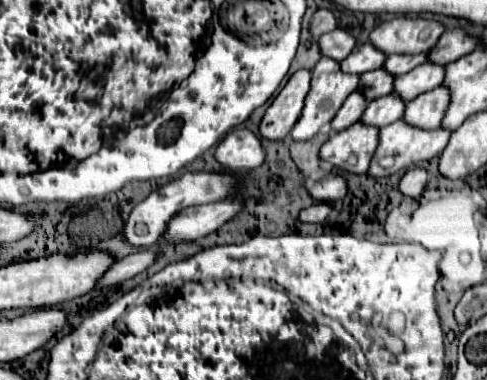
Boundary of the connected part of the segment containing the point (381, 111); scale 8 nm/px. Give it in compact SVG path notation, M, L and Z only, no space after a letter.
M393 91L375 101L369 101L361 121L367 125L385 127L385 125L393 123L395 119L403 119L403 115L405 115L405 101L399 97L399 93Z

